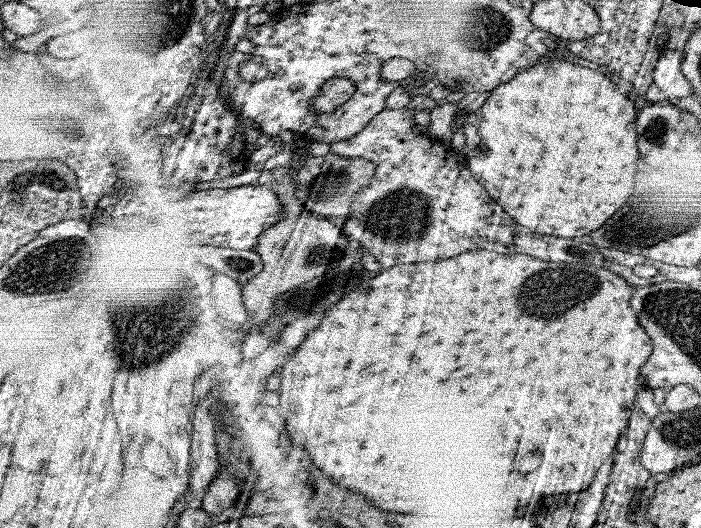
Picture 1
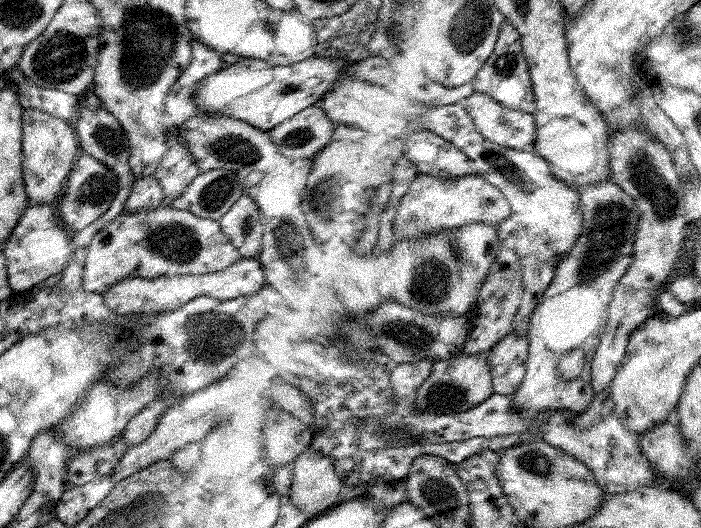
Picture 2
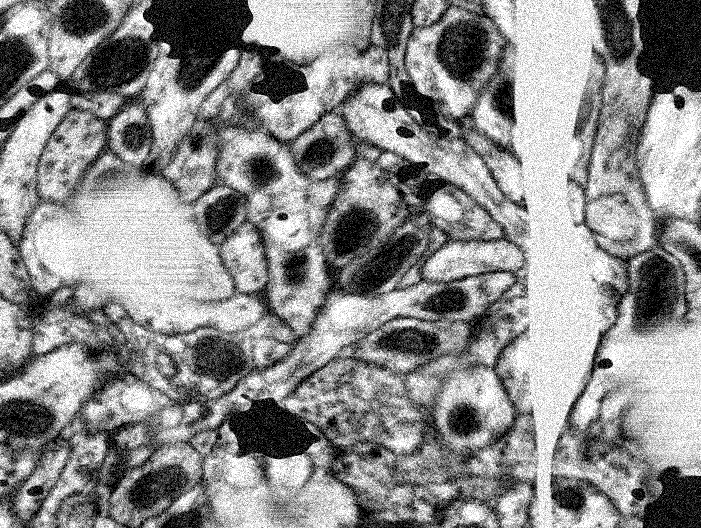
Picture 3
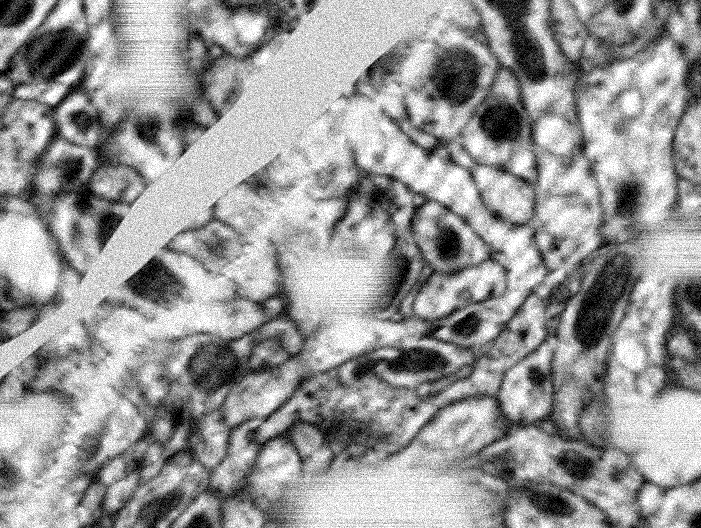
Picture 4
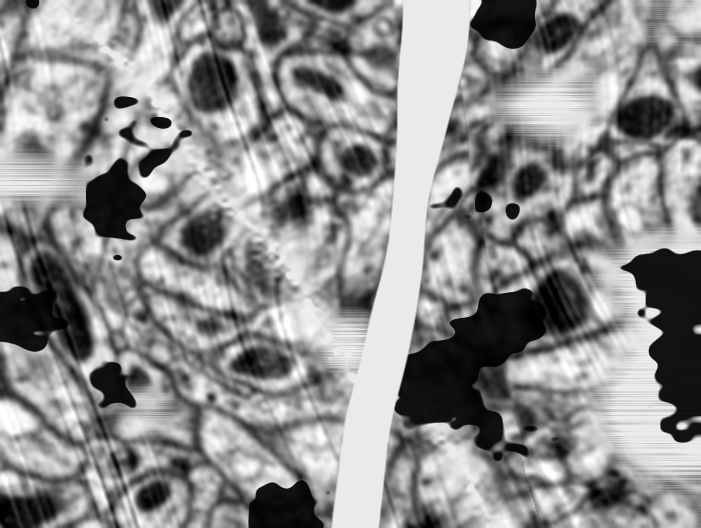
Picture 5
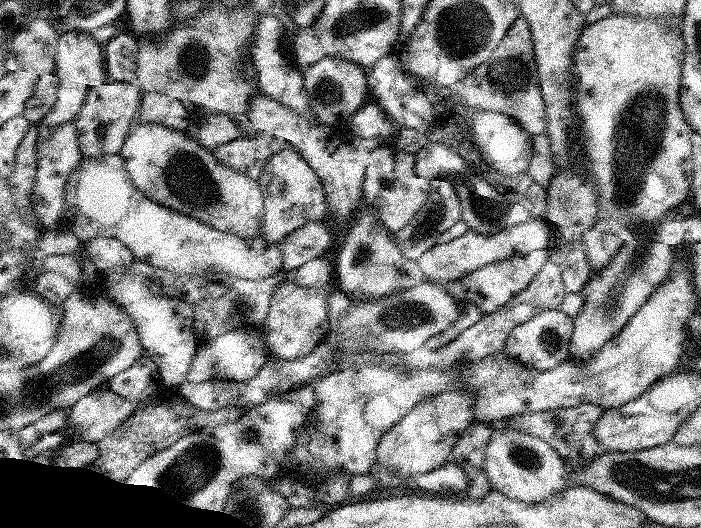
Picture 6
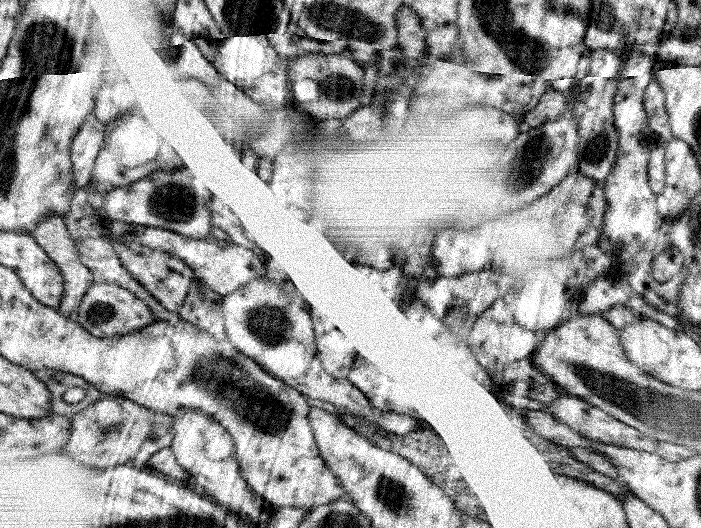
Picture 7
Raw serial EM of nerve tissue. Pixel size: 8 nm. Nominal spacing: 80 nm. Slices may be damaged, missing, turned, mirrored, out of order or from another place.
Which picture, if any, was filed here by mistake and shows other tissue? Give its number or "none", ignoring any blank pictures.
1

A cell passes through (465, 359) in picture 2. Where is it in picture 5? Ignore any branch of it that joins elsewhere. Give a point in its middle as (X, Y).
(224, 442)

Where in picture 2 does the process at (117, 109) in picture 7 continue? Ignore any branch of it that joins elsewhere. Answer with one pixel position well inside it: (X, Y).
(506, 75)

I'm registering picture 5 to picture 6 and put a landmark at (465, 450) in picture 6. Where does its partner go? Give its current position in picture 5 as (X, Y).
(215, 485)

